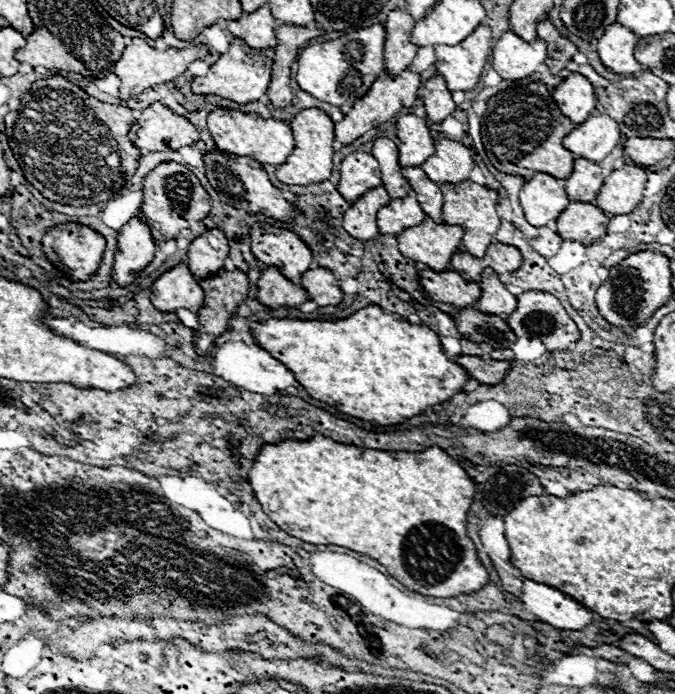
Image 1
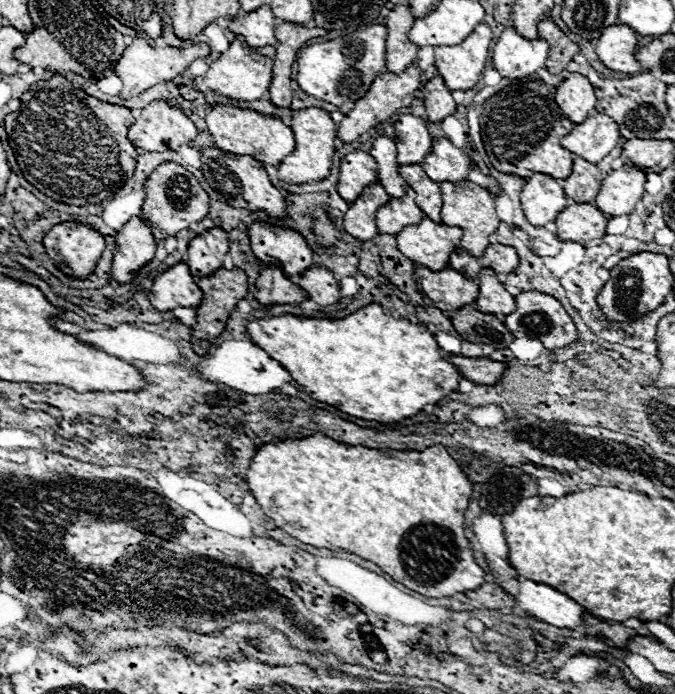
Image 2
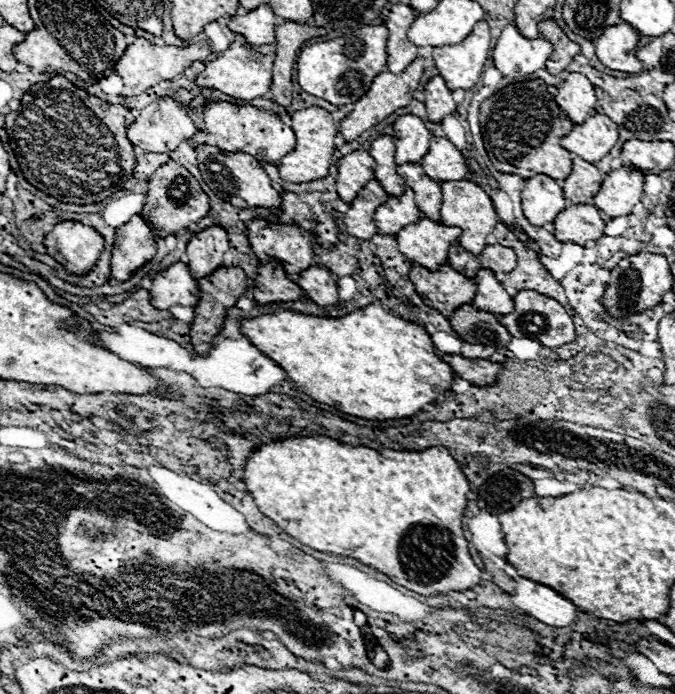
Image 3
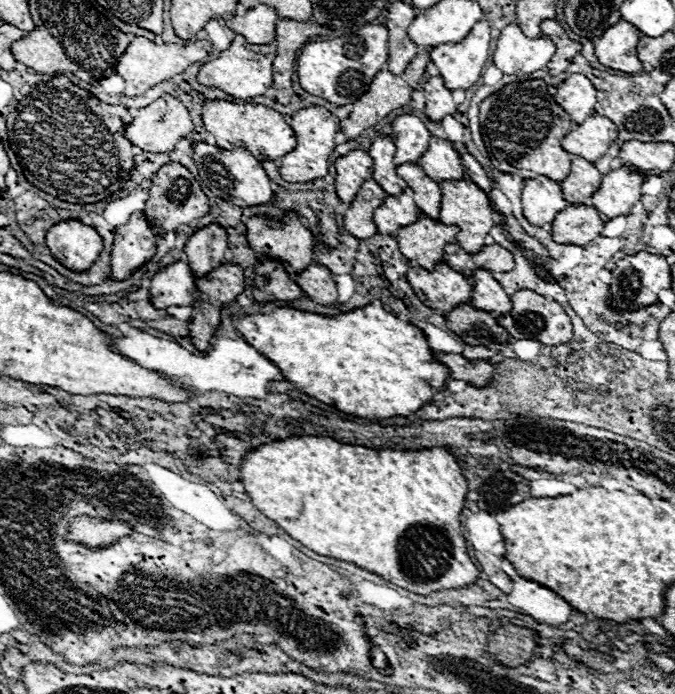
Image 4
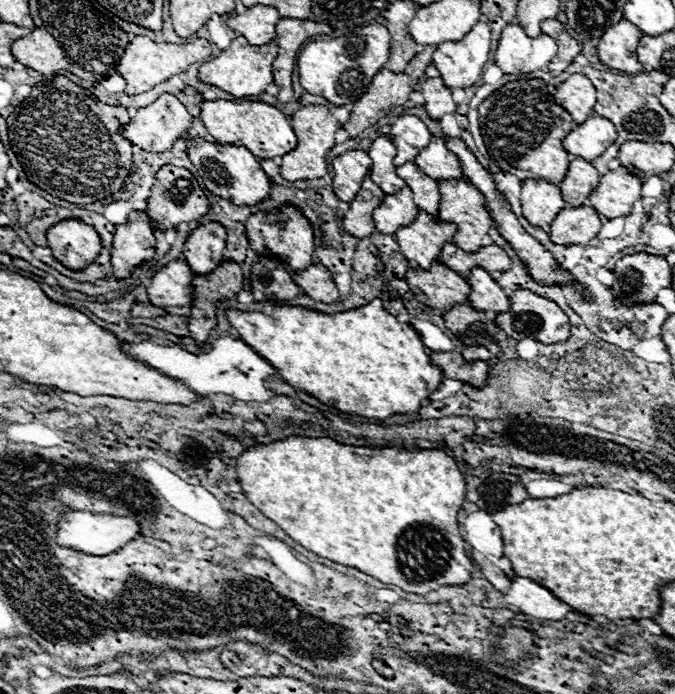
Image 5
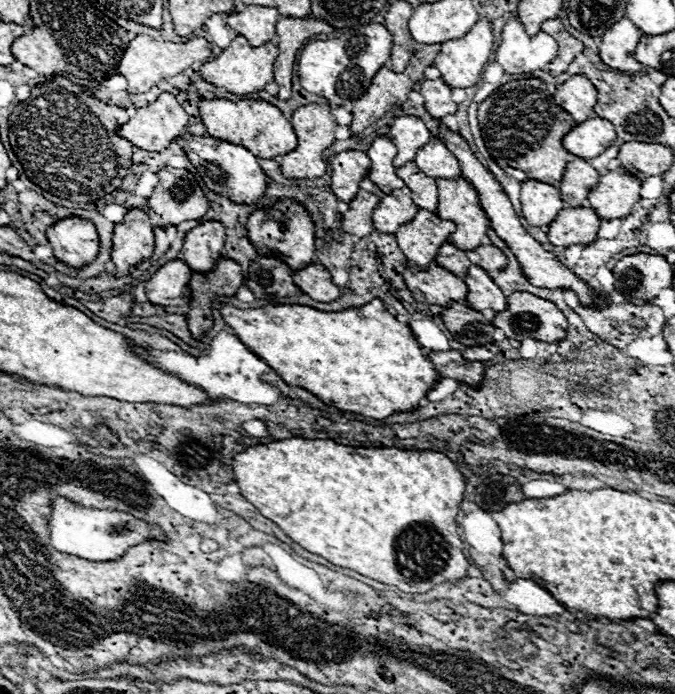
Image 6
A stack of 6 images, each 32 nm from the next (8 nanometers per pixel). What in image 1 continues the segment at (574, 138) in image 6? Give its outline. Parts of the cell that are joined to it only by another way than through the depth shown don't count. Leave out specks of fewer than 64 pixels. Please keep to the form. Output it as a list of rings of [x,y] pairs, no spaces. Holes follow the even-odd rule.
[[[598,114],[590,116],[582,124],[576,124],[574,130],[562,140],[562,144],[570,152],[584,156],[586,160],[600,162],[612,152],[620,136],[622,134],[616,120],[612,120],[606,114]]]

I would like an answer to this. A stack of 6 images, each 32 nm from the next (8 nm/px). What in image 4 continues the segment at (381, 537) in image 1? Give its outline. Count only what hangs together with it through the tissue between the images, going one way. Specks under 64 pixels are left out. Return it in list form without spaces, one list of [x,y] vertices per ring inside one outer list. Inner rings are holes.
[[[294,436],[248,452],[240,464],[240,482],[252,504],[306,548],[320,556],[356,564],[408,592],[426,596],[440,588],[464,588],[478,578],[478,568],[468,556],[458,520],[466,502],[468,482],[444,448],[418,452],[372,450],[340,444],[324,436]]]

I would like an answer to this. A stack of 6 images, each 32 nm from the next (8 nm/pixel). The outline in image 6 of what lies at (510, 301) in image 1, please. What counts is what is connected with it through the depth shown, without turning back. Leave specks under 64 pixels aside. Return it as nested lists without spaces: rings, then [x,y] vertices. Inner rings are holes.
[[[470,266],[462,280],[468,286],[466,302],[472,304],[472,308],[480,308],[480,312],[482,310],[502,312],[506,308],[506,296],[482,268]]]

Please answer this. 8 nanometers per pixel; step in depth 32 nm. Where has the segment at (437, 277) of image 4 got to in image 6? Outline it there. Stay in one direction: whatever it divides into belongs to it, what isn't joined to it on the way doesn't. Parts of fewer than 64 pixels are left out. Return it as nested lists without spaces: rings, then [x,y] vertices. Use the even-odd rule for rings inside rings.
[[[430,264],[426,270],[416,270],[408,266],[402,272],[402,278],[414,300],[424,304],[446,306],[450,300],[464,300],[468,292],[466,284],[458,276],[436,264]]]

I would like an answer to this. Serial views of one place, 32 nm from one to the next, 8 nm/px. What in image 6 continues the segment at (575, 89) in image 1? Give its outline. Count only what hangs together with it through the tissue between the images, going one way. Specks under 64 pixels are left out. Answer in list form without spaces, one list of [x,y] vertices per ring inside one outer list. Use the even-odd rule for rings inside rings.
[[[572,76],[564,84],[558,84],[554,94],[554,102],[560,108],[564,108],[576,122],[584,122],[588,120],[588,116],[596,116],[594,114],[596,98],[598,98],[596,88],[584,76]]]

